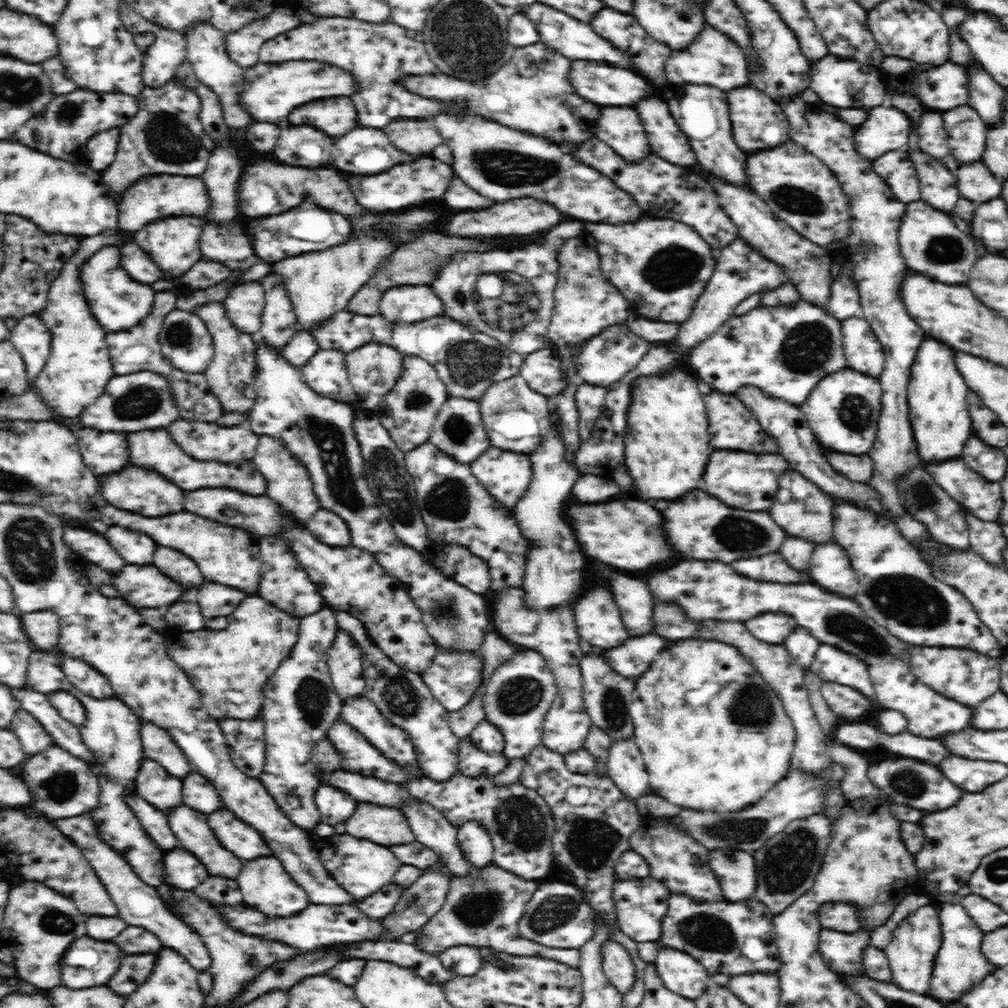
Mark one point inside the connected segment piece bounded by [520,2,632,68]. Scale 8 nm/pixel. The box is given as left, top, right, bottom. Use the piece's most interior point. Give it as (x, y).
(576, 40)

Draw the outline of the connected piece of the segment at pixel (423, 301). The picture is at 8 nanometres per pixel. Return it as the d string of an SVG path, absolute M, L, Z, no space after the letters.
M398 285L388 289L380 300L380 315L390 323L414 323L445 314L440 297L429 285Z

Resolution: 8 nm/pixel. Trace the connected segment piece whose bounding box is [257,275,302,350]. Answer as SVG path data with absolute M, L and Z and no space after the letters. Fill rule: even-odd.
M266 275L259 284L264 287L265 308L257 339L264 340L273 349L282 350L302 326L278 277Z

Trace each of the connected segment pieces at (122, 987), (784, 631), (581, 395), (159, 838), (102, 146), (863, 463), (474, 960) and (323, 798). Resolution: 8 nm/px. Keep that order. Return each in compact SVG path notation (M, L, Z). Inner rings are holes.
M140 954L140 956L126 956L126 960L122 960L119 970L108 980L107 984L120 995L126 998L132 994L138 986L144 984L144 980L151 974L150 970L154 968L154 960L158 956L152 954Z
M765 612L748 620L748 630L752 632L758 640L765 643L782 645L785 637L798 627L798 623L793 616L784 616L784 613Z
M581 384L576 388L576 411L579 412L580 442L590 441L593 435L595 420L600 416L602 405L606 396L606 387Z
M137 792L130 794L127 798L128 806L134 810L137 819L142 822L142 828L148 832L148 836L164 850L172 850L178 846L178 840L174 838L166 816L156 810L148 801L142 800Z
M111 128L88 138L84 148L84 160L93 169L103 171L114 162L118 146L118 130L119 128Z
M829 450L827 457L832 468L836 468L836 472L844 474L848 480L866 485L866 482L871 480L874 475L873 460L868 458L868 454L852 456L852 454L842 454L842 452Z
M468 945L444 949L444 952L441 952L439 957L443 967L455 973L457 978L476 974L484 963L477 947Z
M322 784L316 790L314 800L322 814L322 822L332 826L346 822L348 816L352 816L352 812L356 810L356 800L331 785Z

